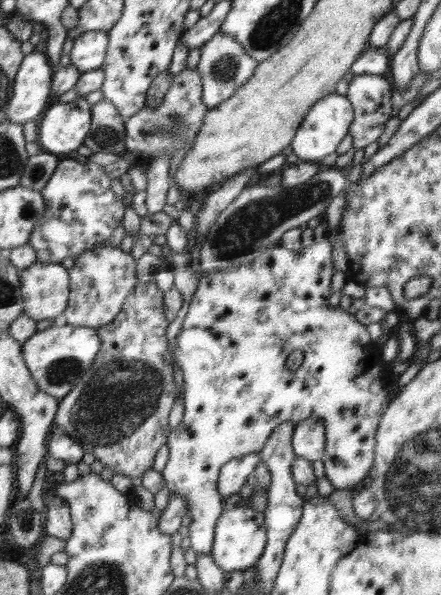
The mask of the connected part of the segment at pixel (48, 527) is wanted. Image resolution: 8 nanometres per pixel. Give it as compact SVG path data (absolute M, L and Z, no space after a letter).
M51 497L46 502L47 513L44 515L45 535L49 535L60 539L69 539L73 534L73 514L69 503L61 498Z

